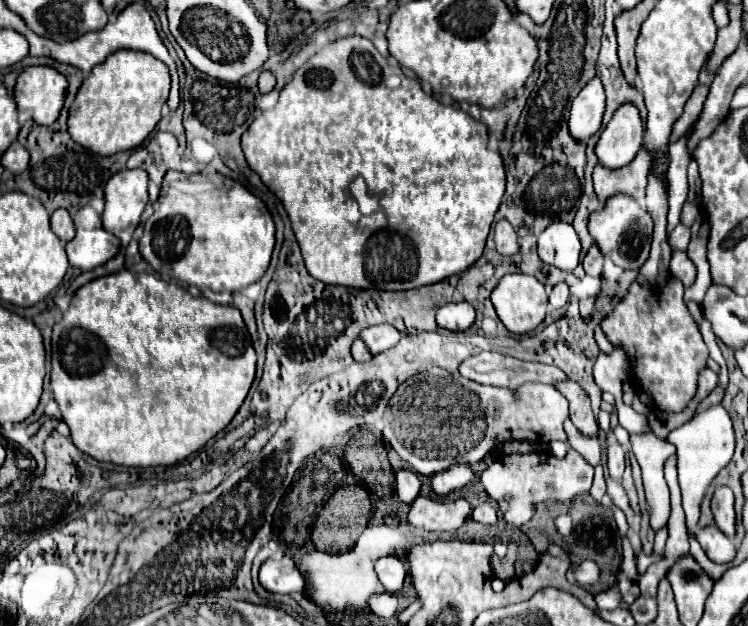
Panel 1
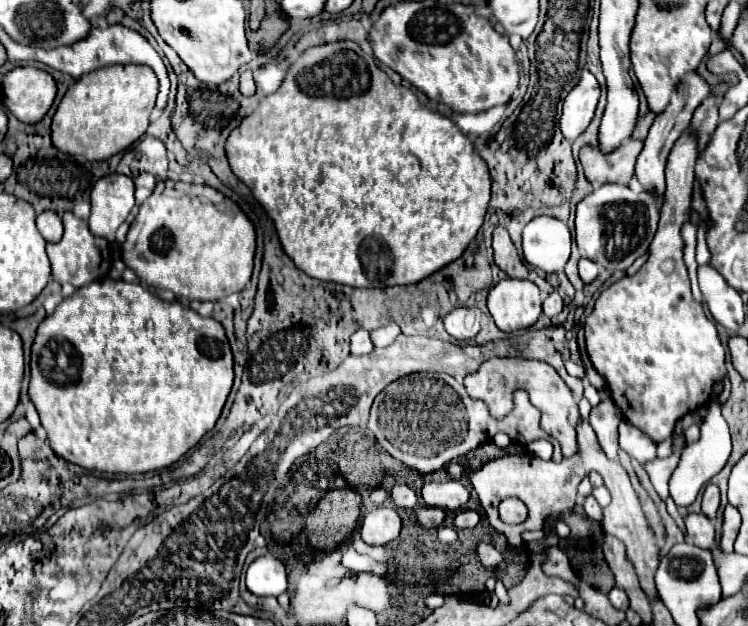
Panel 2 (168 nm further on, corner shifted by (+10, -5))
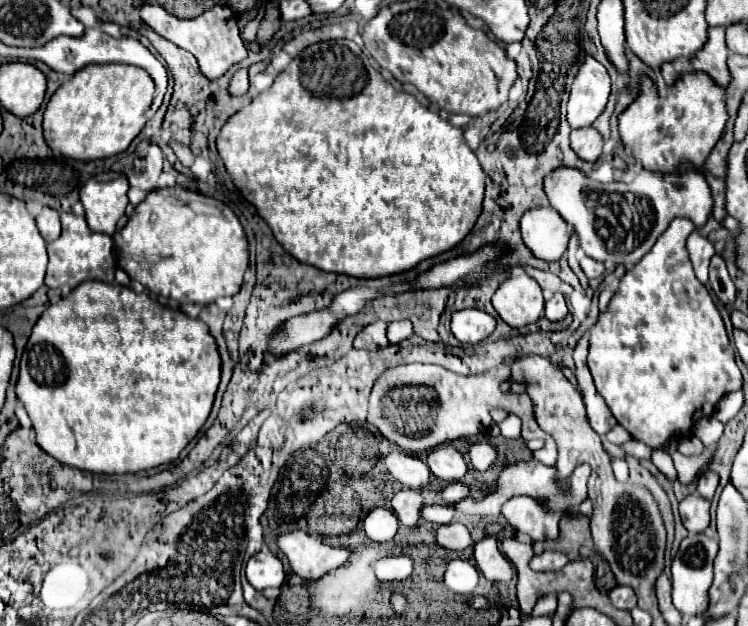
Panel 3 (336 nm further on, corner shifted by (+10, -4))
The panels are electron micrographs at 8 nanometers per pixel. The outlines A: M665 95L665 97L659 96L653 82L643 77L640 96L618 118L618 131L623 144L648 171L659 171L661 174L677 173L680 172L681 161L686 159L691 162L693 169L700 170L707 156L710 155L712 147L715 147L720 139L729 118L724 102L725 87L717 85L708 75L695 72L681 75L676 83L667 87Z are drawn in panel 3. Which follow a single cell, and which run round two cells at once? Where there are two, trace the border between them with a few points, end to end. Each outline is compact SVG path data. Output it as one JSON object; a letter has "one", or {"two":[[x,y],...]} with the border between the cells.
{"A":"one"}

